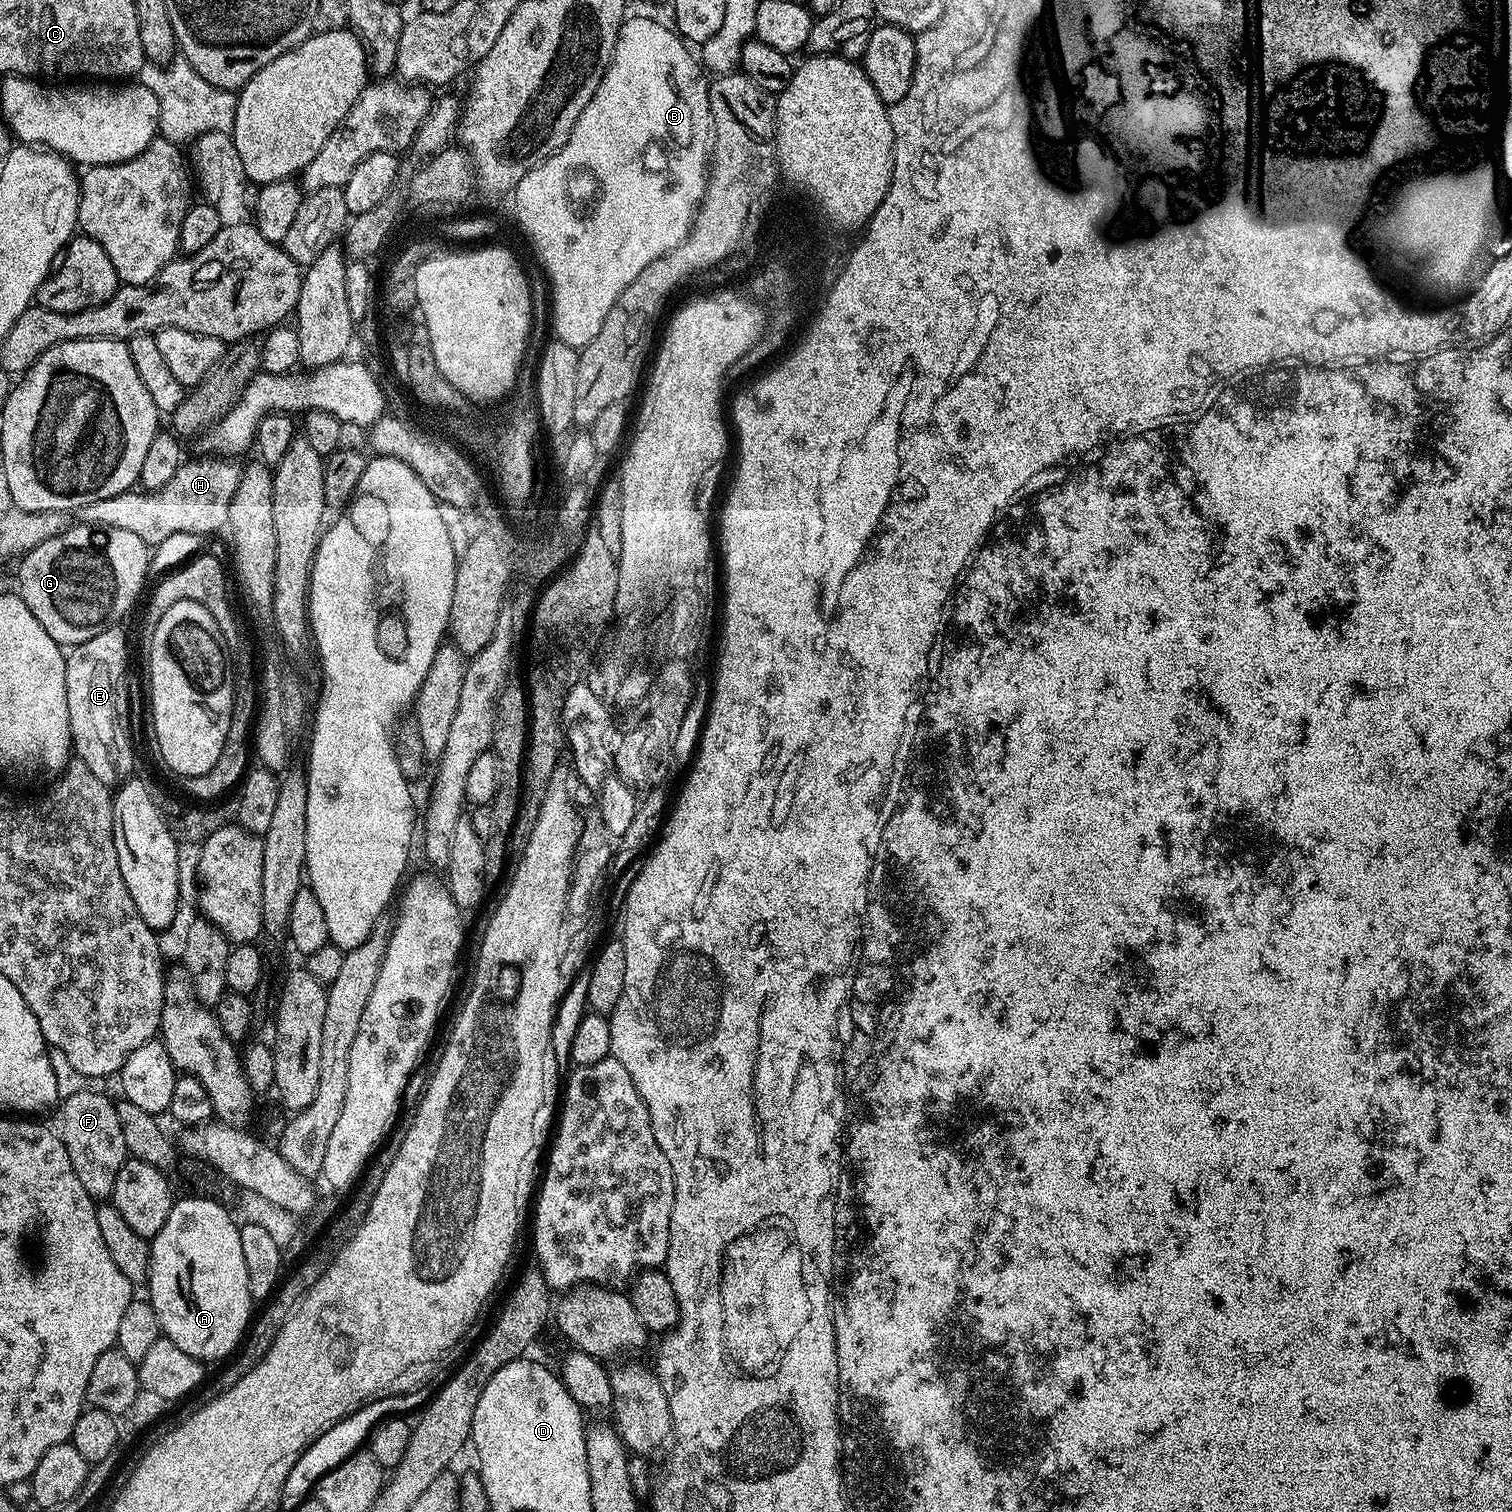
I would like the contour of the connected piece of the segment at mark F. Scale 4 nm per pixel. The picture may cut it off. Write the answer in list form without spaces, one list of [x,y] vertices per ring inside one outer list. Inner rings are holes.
[[[103,1091],[79,1092],[63,1097],[60,1108],[60,1141],[66,1146],[66,1154],[70,1154],[70,1166],[74,1166],[74,1174],[78,1174],[78,1182],[86,1186],[86,1194],[92,1196],[93,1201],[104,1202],[111,1197],[114,1182],[118,1178],[118,1170],[122,1170],[124,1161],[129,1159],[126,1138],[122,1138],[122,1122],[116,1113],[113,1097],[103,1096]]]

